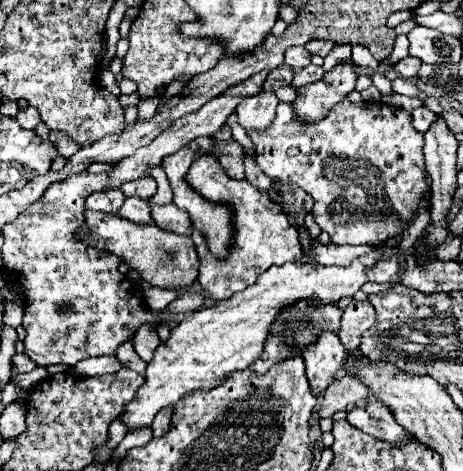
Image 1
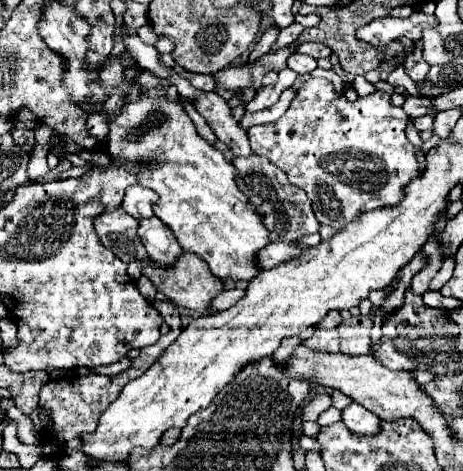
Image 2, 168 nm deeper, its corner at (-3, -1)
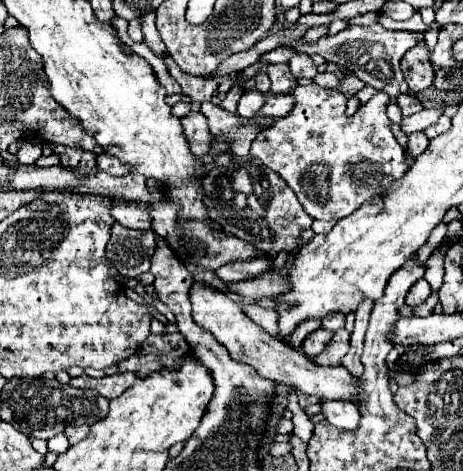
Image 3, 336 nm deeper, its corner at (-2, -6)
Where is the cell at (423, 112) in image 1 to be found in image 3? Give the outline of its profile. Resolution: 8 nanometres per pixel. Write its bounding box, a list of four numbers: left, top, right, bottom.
[406,132,428,156]

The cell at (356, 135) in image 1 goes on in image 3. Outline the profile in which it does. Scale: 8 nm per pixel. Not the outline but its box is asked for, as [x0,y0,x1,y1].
[250,84,406,220]

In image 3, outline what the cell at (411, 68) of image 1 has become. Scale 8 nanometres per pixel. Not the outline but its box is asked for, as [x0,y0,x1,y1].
[402,42,434,94]

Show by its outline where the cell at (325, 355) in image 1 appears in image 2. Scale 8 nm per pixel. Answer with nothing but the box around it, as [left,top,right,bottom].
[303,329,339,353]

